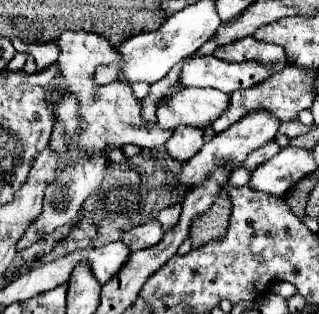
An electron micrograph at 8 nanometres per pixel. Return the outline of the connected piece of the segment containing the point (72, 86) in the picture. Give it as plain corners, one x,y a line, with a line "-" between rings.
68,30
58,38
60,44
60,58
56,66
60,68
60,86
66,88
64,94
76,94
80,102
80,118
86,126
78,138
72,140
74,146
80,146
80,152
104,152
111,162
124,163
126,156
121,151
124,144
136,144
142,148
160,148
172,136
168,130
158,128
142,118
142,102
134,96
130,82
114,80
108,86
96,84
96,68
100,64
112,64
122,60
122,54
116,46
112,46
104,36
96,32
84,30

